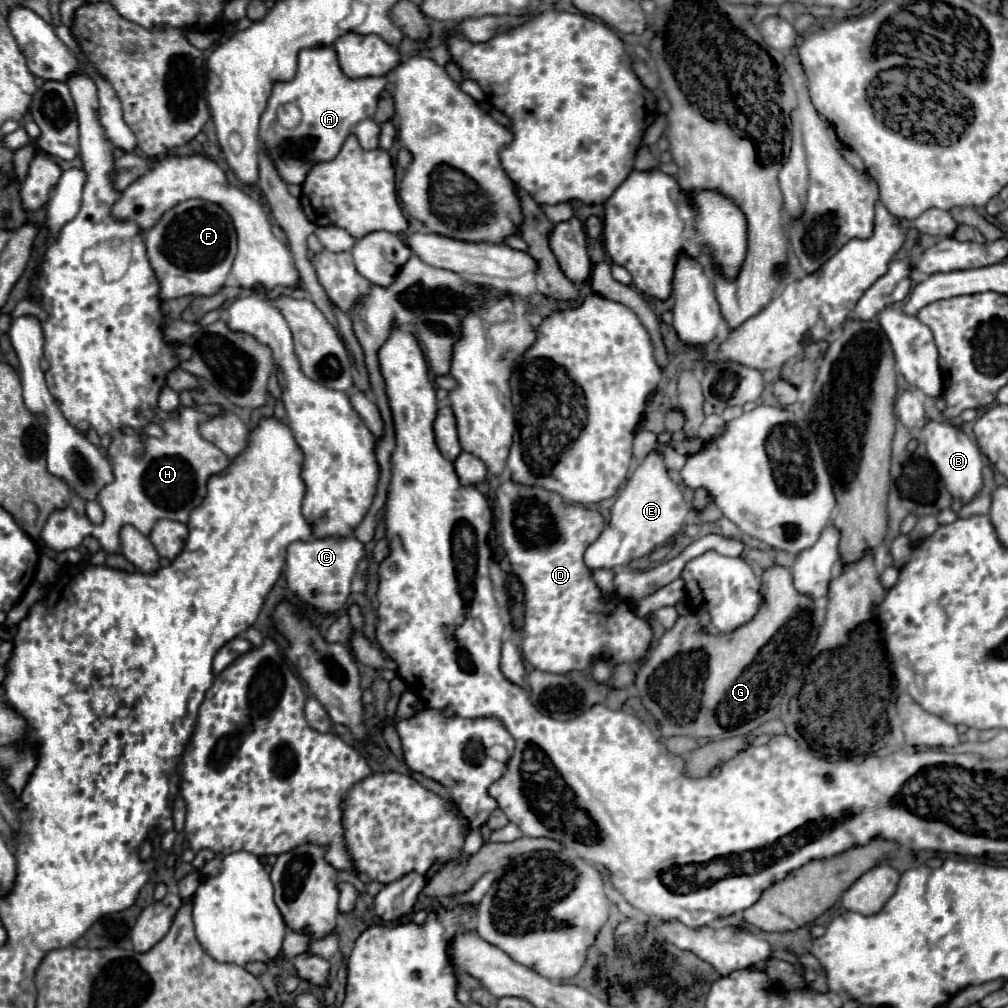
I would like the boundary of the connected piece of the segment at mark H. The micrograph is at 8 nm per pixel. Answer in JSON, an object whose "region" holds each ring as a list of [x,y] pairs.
{"region":[[[184,407],[180,409],[180,415],[174,417],[174,419],[164,419],[162,421],[162,429],[164,429],[164,437],[148,437],[148,439],[142,439],[140,435],[132,433],[132,435],[126,435],[126,433],[118,433],[110,447],[104,449],[104,457],[108,459],[110,467],[112,467],[112,483],[104,485],[100,491],[98,491],[98,503],[100,507],[104,509],[104,521],[100,525],[94,525],[88,521],[88,517],[82,517],[78,515],[72,507],[64,507],[64,509],[56,509],[50,513],[48,521],[41,532],[41,538],[46,541],[48,547],[52,547],[54,551],[66,551],[66,549],[76,549],[82,539],[86,535],[94,535],[102,549],[106,553],[120,553],[120,539],[118,539],[118,531],[122,525],[134,525],[140,533],[148,535],[148,531],[152,531],[152,523],[156,523],[156,519],[172,519],[172,521],[180,521],[180,523],[186,523],[188,521],[188,515],[192,511],[192,507],[200,505],[204,495],[206,495],[206,481],[210,475],[214,473],[220,473],[228,467],[228,457],[212,443],[208,443],[200,431],[198,431],[198,421],[204,421],[208,419],[208,415],[204,415],[202,411],[198,411],[196,407]]]}

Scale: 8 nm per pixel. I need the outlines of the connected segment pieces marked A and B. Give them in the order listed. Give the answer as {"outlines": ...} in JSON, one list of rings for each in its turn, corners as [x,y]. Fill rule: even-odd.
{"outlines":[[[[334,47],[302,49],[296,77],[292,81],[274,83],[268,107],[260,119],[260,143],[272,157],[280,177],[286,183],[300,185],[314,163],[334,159],[354,125],[374,115],[384,85],[386,77],[346,77],[338,65]],[[276,103],[296,103],[302,111],[302,123],[294,129],[282,127],[276,121]]],[[[928,421],[924,425],[924,439],[926,439],[928,457],[936,465],[950,495],[960,499],[962,503],[970,503],[984,485],[984,481],[982,481],[984,463],[982,463],[982,453],[978,449],[978,445],[974,441],[970,441],[960,429],[956,429],[954,425],[950,425],[946,421],[942,421],[942,423]]]]}

